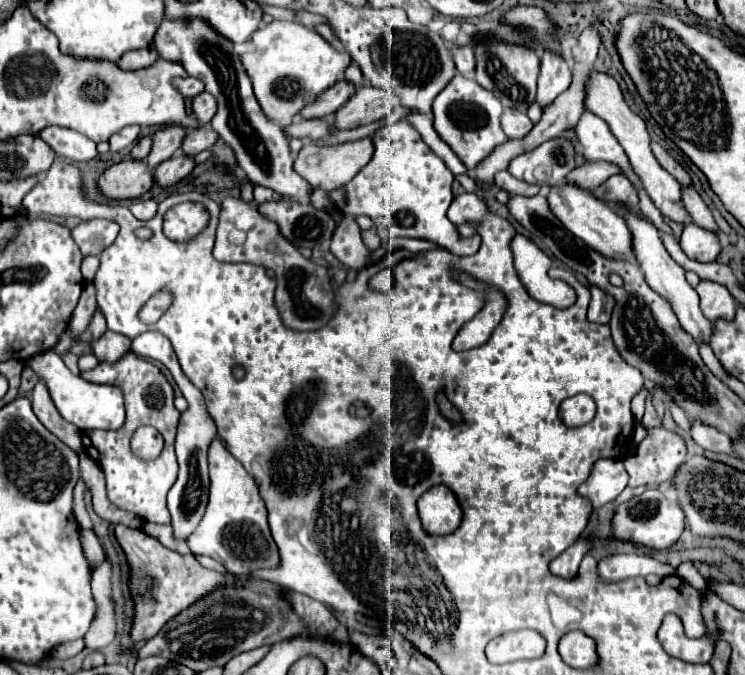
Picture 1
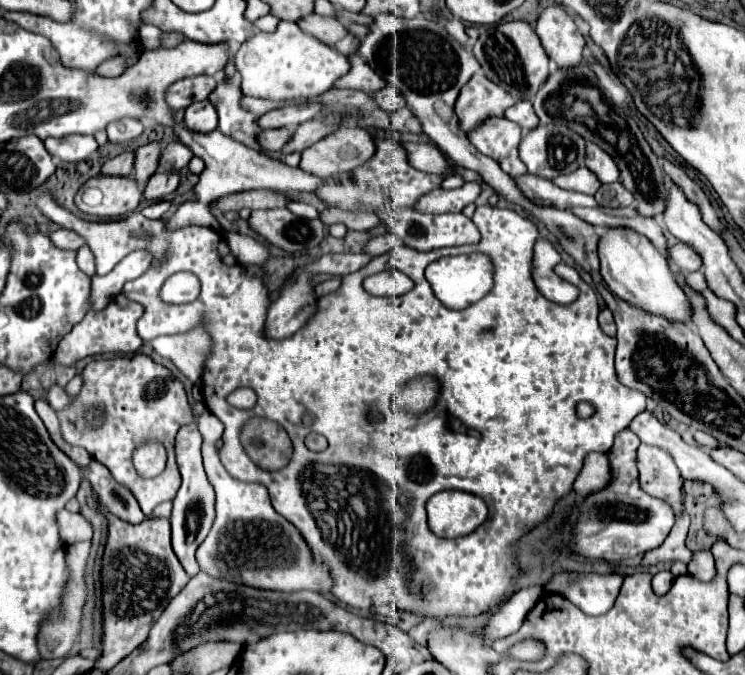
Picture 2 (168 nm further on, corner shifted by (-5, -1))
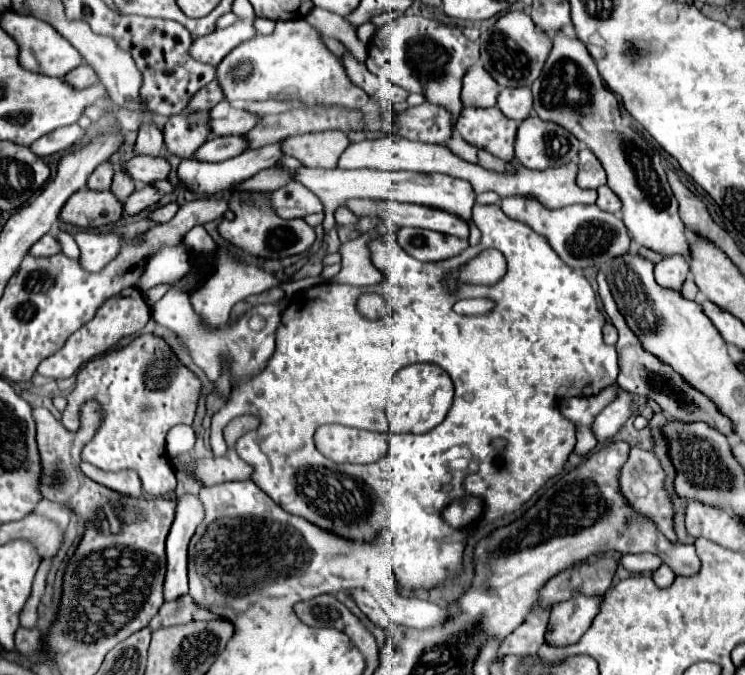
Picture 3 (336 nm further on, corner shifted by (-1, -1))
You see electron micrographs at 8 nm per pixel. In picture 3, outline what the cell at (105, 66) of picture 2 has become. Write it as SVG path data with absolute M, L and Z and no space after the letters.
M81 65L79 69L73 69L71 73L67 73L67 83L69 85L73 85L73 87L77 87L77 89L83 89L83 87L91 87L91 85L95 85L97 83L97 73L95 73L95 69L93 67L89 67L89 65Z

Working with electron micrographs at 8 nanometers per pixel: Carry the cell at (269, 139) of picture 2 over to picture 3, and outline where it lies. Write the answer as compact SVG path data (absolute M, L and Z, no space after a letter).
M227 135L227 137L211 137L201 149L197 149L195 157L199 161L225 161L231 157L237 157L247 151L247 137L243 135Z

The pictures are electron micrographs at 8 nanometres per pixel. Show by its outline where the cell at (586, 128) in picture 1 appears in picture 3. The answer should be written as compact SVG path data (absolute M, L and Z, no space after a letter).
M581 149L577 185L587 187L587 189L597 189L605 183L607 183L607 173L603 173L603 165L599 163L599 159L589 149Z

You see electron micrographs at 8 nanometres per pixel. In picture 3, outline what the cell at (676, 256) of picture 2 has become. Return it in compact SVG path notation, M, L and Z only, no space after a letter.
M679 255L663 257L655 265L655 279L663 287L679 289L683 285L683 281L687 279L687 273L689 273L689 265L687 265L685 257L679 257Z

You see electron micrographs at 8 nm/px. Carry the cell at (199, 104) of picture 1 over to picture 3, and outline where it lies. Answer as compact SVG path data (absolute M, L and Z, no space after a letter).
M209 111L173 115L163 129L165 147L177 157L191 157L209 139L209 135Z

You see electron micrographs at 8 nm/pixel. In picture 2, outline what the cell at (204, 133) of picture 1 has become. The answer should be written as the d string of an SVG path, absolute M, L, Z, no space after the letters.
M179 141L169 143L167 147L163 147L161 157L159 157L159 169L163 171L181 171L183 167L189 165L193 153Z

